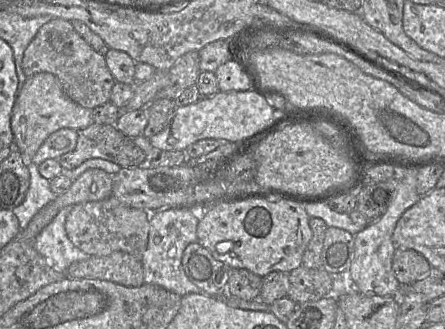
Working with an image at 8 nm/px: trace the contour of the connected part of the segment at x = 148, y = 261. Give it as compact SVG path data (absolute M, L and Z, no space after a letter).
M187 207L168 208L150 213L148 243L141 260L145 283L161 286L181 297L189 293L203 293L189 280L182 267L185 248L197 242L197 226L200 218L199 212Z

